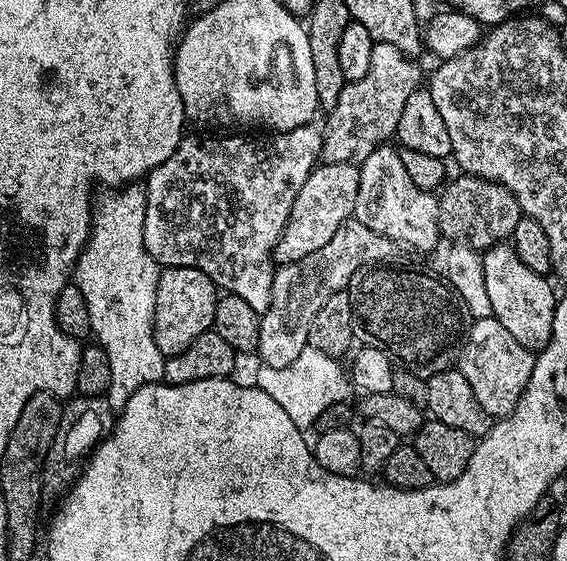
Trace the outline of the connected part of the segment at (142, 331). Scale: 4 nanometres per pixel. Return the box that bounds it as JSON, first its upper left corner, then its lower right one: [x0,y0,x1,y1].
[74,183,166,411]

